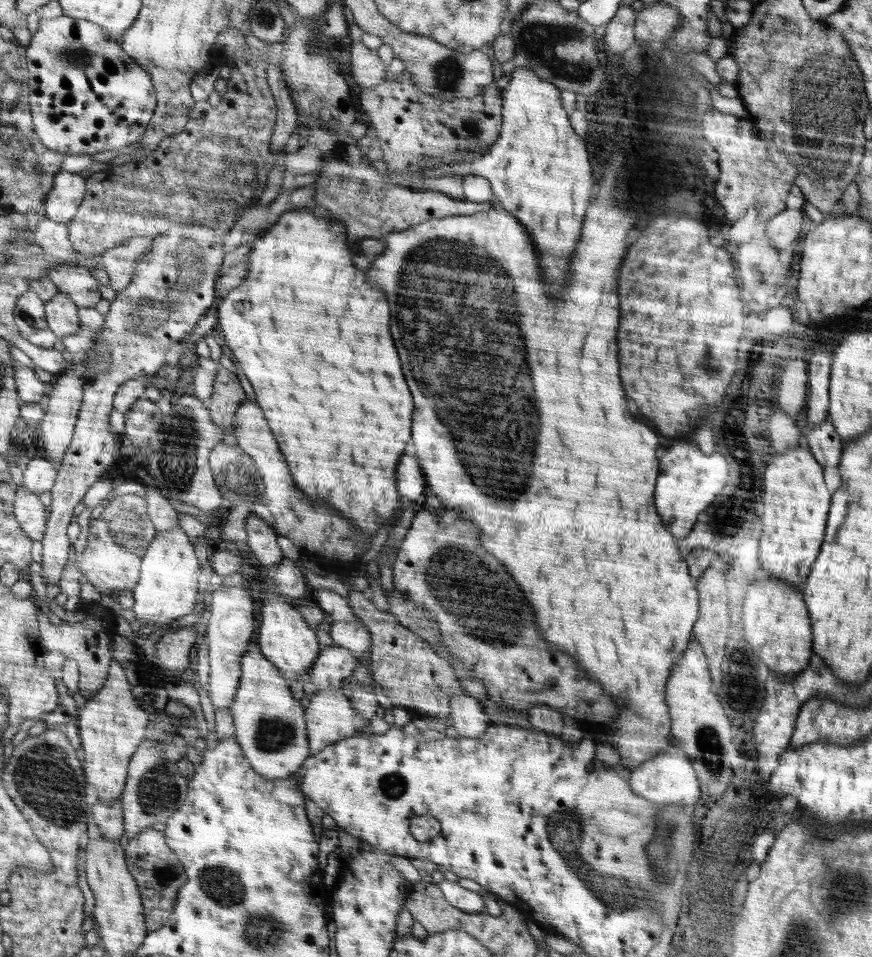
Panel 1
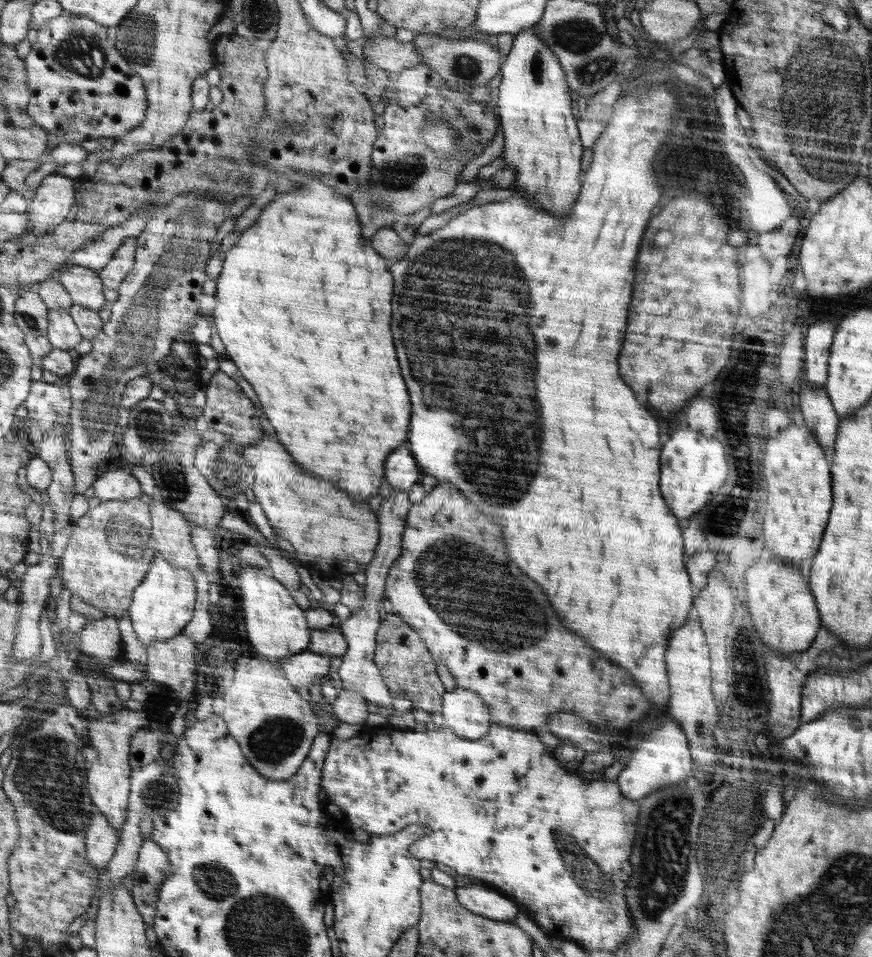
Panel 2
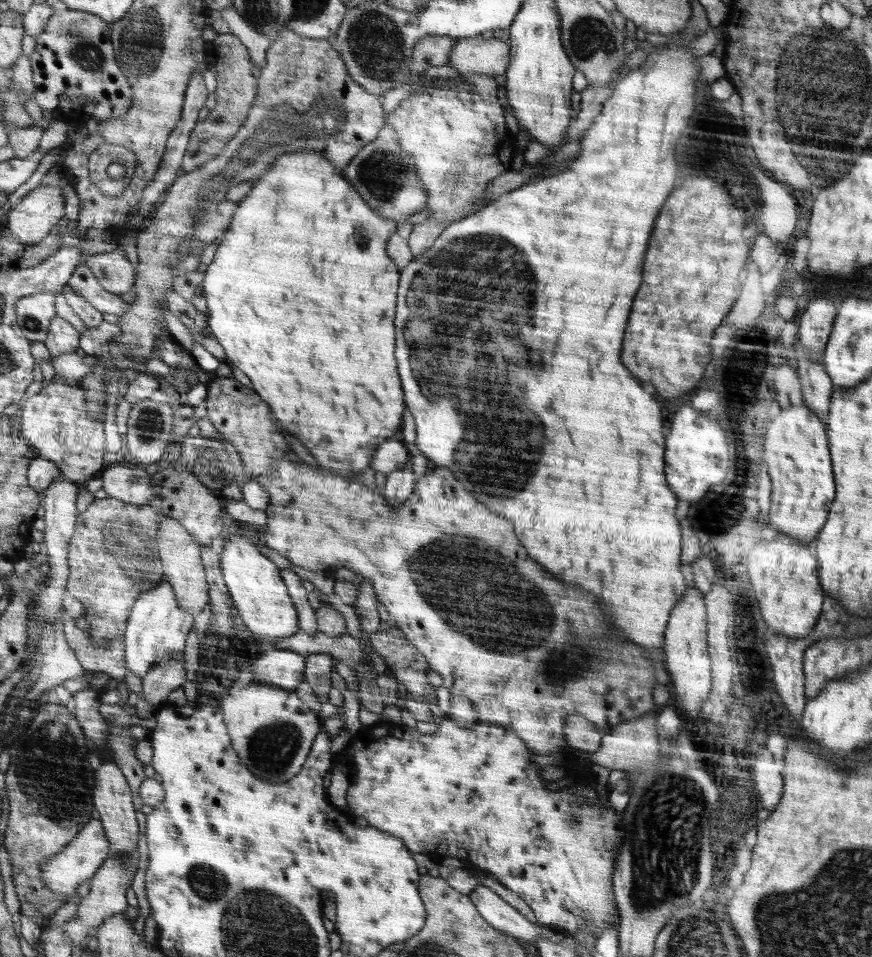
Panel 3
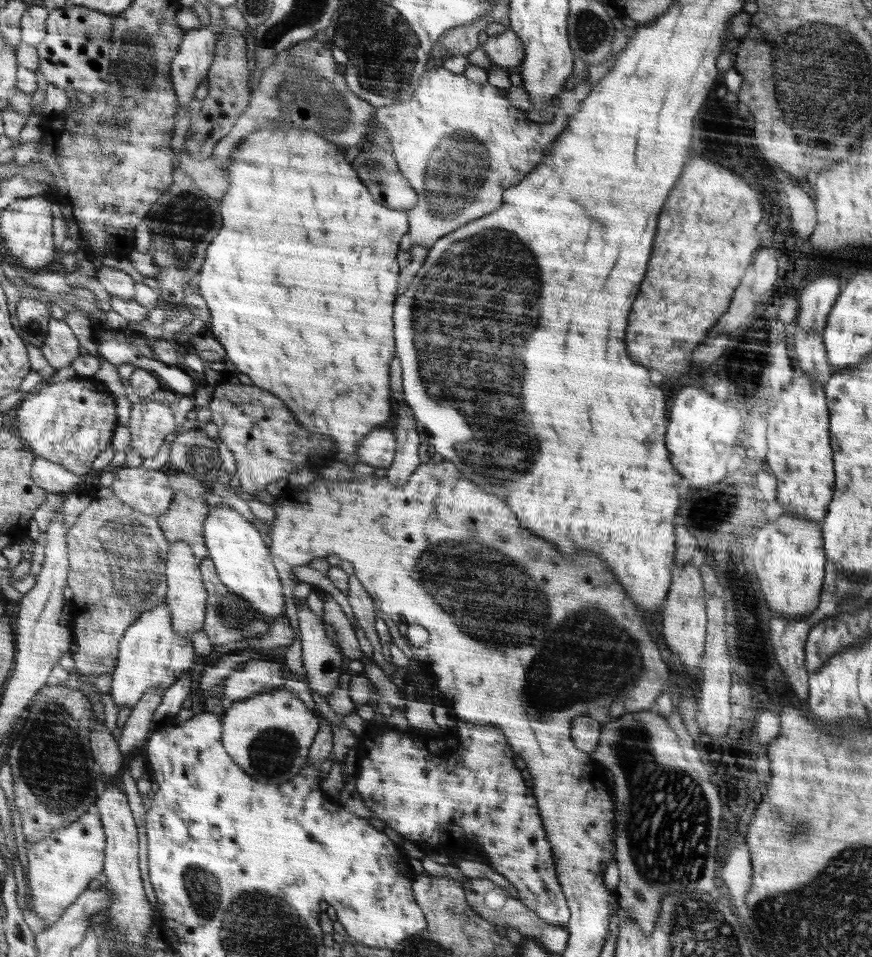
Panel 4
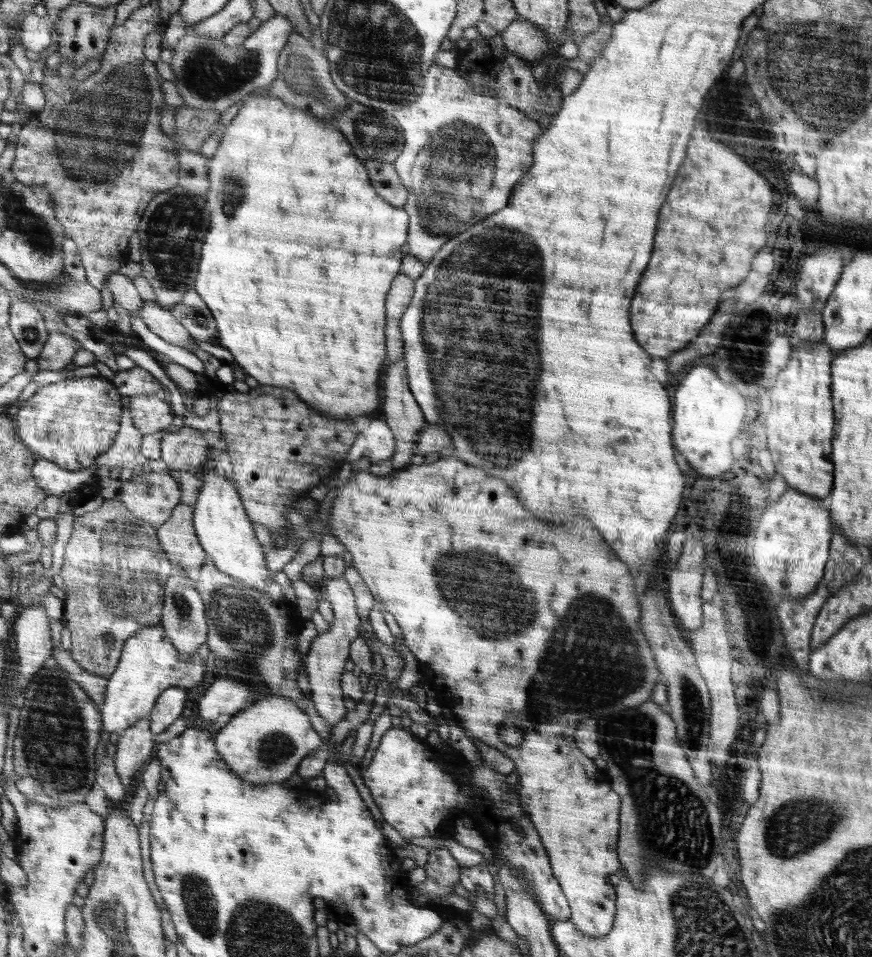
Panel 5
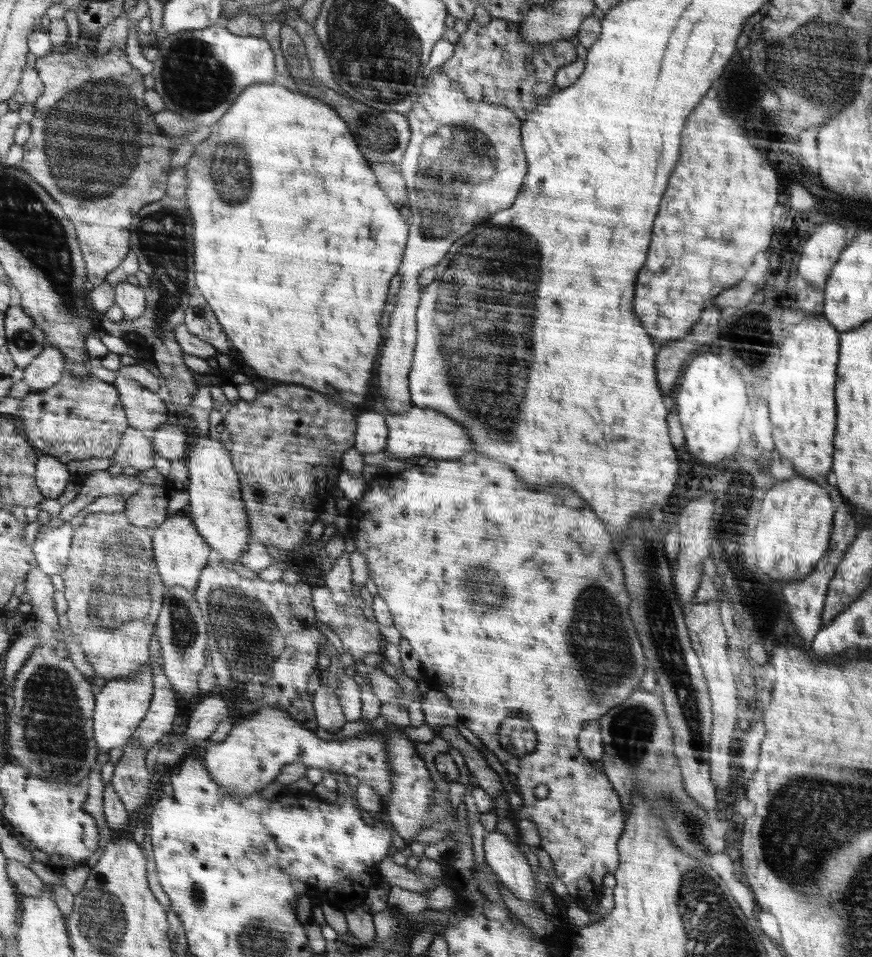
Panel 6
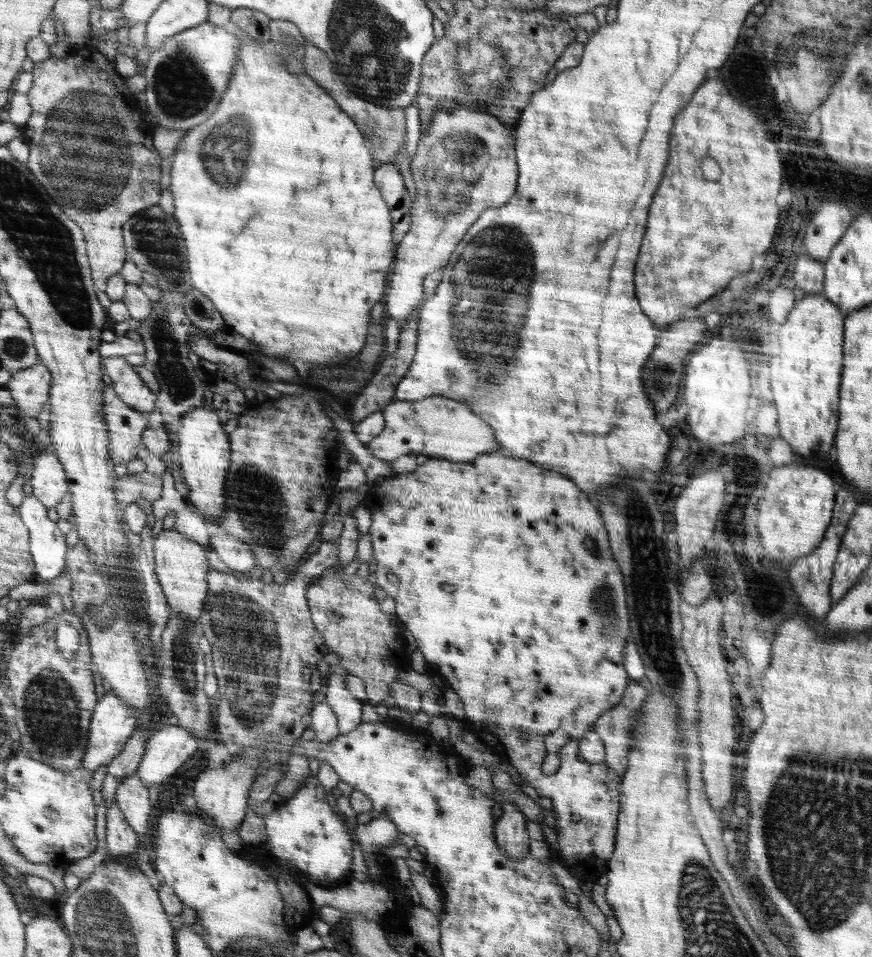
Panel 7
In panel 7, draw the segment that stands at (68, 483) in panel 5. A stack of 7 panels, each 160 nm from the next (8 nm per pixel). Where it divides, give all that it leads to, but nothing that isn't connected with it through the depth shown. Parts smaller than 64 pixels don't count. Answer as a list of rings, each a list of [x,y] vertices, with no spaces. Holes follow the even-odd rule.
[[[47,452],[35,456],[31,484],[35,488],[34,496],[38,498],[46,509],[56,507],[68,494],[68,483],[62,463],[54,452]]]

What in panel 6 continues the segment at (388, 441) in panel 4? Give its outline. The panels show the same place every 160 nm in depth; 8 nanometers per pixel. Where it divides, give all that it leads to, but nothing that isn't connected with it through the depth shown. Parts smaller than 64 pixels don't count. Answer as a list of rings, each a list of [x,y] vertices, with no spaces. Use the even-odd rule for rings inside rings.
[[[373,410],[360,413],[359,430],[355,434],[355,449],[363,454],[383,452],[388,440],[385,414]]]

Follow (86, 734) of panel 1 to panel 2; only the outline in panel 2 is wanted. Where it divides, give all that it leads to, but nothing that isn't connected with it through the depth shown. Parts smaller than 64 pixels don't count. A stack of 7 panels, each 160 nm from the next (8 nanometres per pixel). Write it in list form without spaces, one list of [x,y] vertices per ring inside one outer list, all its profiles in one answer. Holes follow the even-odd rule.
[[[105,616],[100,620],[89,620],[79,632],[77,649],[85,655],[95,656],[103,666],[119,661],[121,636],[117,620]],[[125,705],[125,707],[114,714],[114,716],[101,716],[98,720],[93,720],[89,724],[88,728],[88,738],[90,739],[90,747],[94,748],[98,752],[98,758],[92,762],[92,768],[88,774],[88,787],[91,789],[92,802],[99,806],[98,813],[106,816],[107,821],[113,826],[117,833],[122,830],[122,825],[124,821],[127,820],[127,808],[130,806],[130,794],[131,794],[131,777],[128,772],[130,772],[130,752],[131,752],[131,742],[130,738],[136,733],[136,730],[140,726],[146,724],[146,713],[147,709],[142,709],[141,712],[132,712],[132,707],[130,705]]]

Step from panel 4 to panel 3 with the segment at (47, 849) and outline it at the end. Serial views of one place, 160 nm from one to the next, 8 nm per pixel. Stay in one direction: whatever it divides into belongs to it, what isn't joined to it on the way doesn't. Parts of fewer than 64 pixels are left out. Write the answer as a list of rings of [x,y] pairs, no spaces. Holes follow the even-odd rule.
[[[92,819],[84,825],[84,829],[76,835],[68,847],[64,847],[59,854],[55,854],[47,860],[47,864],[43,868],[42,882],[50,887],[53,893],[60,895],[61,899],[66,899],[67,902],[75,900],[78,884],[95,876],[96,872],[102,868],[104,860],[110,857],[111,848],[111,842],[108,842],[103,823],[100,819]]]

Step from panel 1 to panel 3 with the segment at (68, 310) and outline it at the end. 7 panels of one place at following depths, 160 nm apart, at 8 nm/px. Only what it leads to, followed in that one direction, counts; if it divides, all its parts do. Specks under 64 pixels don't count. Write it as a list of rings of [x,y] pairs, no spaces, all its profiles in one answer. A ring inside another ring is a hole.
[[[55,317],[51,321],[50,332],[45,338],[44,344],[47,346],[51,358],[56,358],[60,354],[75,353],[79,347],[80,333],[64,318]]]

